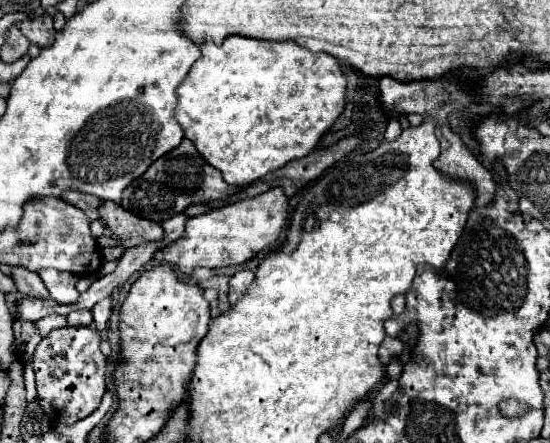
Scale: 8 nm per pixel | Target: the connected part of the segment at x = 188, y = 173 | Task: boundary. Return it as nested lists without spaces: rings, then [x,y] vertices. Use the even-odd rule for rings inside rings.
[[[183,139],[177,149],[167,153],[165,157],[157,159],[139,179],[135,179],[125,191],[121,205],[131,211],[137,217],[145,217],[149,221],[163,223],[171,217],[171,213],[181,213],[185,207],[193,203],[205,203],[205,201],[215,201],[215,199],[225,199],[237,193],[239,187],[233,187],[223,181],[221,173],[207,165],[197,149],[193,149],[193,143]]]

